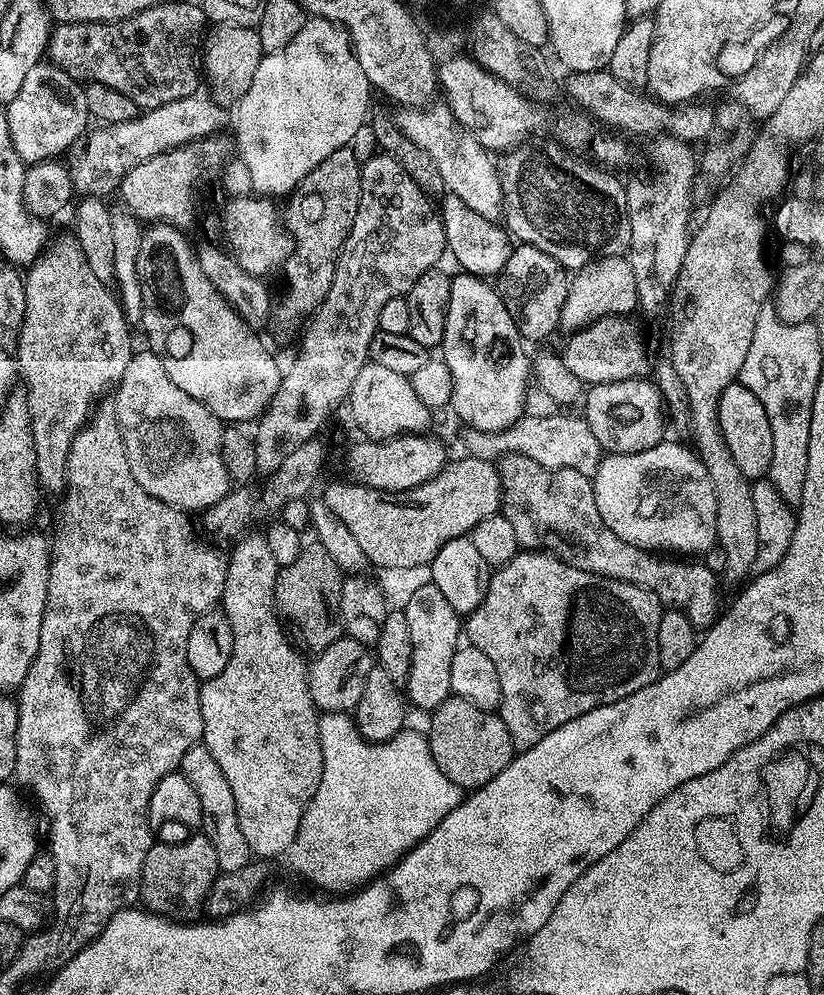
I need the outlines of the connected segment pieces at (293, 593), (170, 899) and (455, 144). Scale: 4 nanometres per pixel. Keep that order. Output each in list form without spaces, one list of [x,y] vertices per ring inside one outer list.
[[[322,547],[313,548],[313,552],[301,551],[294,562],[283,565],[276,573],[277,613],[286,625],[287,635],[308,654],[326,650],[326,646],[340,639],[340,599],[345,582],[334,558],[330,558],[330,554],[326,554]]]
[[[192,834],[181,844],[153,843],[146,854],[146,862],[140,871],[140,900],[147,911],[173,922],[192,922],[196,912],[203,913],[208,896],[221,875],[214,846],[203,834]]]
[[[440,102],[429,114],[402,114],[397,116],[396,123],[402,133],[434,159],[449,195],[461,198],[466,206],[487,220],[496,220],[501,215],[501,175],[492,154],[472,131],[454,119],[447,103]]]

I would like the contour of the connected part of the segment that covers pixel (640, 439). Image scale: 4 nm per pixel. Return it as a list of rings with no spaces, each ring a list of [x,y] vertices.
[[[651,379],[620,380],[617,384],[594,384],[587,389],[586,399],[583,401],[583,419],[587,420],[590,430],[594,430],[594,438],[598,438],[601,449],[605,453],[641,452],[658,446],[665,439],[664,436],[664,408],[666,400],[661,389],[651,384]]]

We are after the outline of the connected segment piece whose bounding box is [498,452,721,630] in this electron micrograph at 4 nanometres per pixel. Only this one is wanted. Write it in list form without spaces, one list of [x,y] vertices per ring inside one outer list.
[[[517,452],[501,456],[498,467],[502,515],[510,522],[510,526],[514,526],[514,535],[518,538],[521,549],[546,552],[578,570],[586,570],[595,576],[621,580],[650,590],[660,599],[661,605],[671,606],[673,609],[684,612],[697,629],[707,630],[716,623],[718,609],[721,607],[720,596],[716,593],[717,573],[711,572],[703,562],[687,564],[684,561],[687,559],[665,558],[647,548],[630,546],[630,542],[622,542],[622,538],[618,538],[618,534],[614,534],[614,530],[610,530],[610,526],[602,522],[602,514],[598,514],[598,502],[594,502],[594,490],[589,477],[583,476],[578,470],[569,468],[547,468]]]

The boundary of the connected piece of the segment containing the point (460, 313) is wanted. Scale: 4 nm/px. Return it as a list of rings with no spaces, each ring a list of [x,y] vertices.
[[[459,275],[452,276],[450,306],[442,345],[442,358],[450,366],[454,378],[451,404],[463,423],[487,432],[504,432],[512,424],[518,423],[526,412],[524,399],[528,396],[528,380],[530,384],[530,355],[524,349],[526,341],[520,335],[516,319],[512,317],[510,310],[506,310],[499,291],[493,285],[491,288],[487,279]]]

